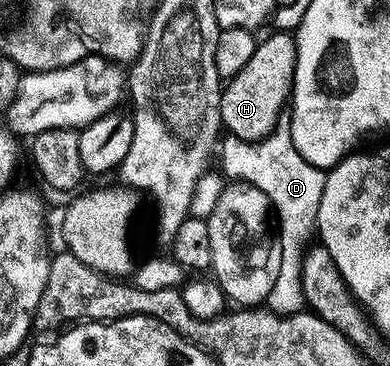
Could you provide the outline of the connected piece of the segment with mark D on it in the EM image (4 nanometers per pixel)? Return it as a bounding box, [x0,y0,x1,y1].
[219,115,326,314]

